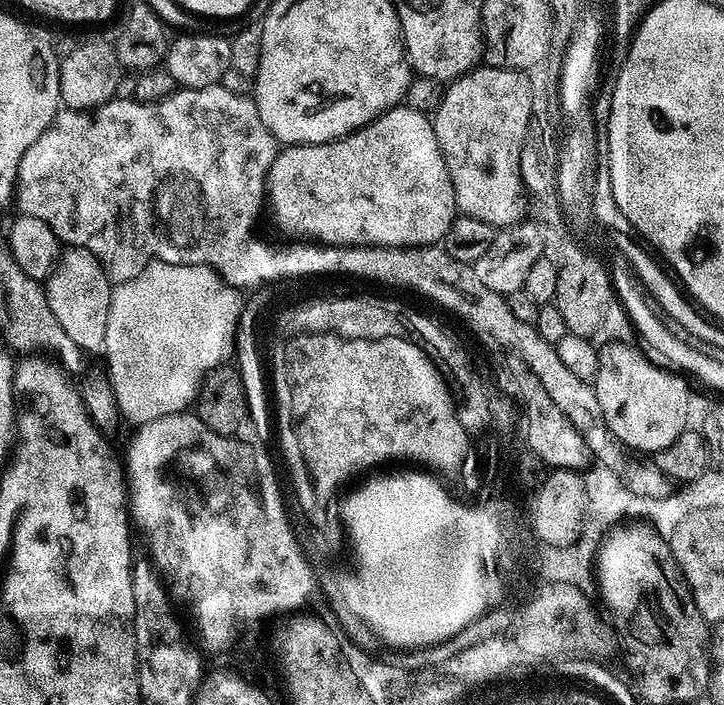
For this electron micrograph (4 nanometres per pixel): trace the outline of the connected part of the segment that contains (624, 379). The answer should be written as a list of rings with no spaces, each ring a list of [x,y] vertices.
[[[612,344],[608,349],[600,352],[600,365],[594,387],[598,394],[598,406],[602,406],[602,414],[606,418],[608,428],[617,440],[633,453],[655,454],[670,446],[689,427],[687,382],[689,383],[683,375],[660,368],[648,360],[639,347],[631,348],[628,344]]]

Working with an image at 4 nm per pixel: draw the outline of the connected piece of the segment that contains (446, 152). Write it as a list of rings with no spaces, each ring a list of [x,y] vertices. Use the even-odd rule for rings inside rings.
[[[477,66],[466,75],[451,81],[444,88],[444,96],[431,117],[450,182],[454,186],[457,209],[463,215],[478,218],[503,230],[519,221],[524,212],[524,183],[520,179],[520,156],[526,152],[526,141],[530,136],[532,112],[532,84],[525,73],[510,68]]]

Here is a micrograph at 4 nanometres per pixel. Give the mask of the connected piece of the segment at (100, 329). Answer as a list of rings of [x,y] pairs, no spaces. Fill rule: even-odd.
[[[65,247],[60,254],[60,261],[55,271],[48,277],[44,293],[46,302],[50,302],[50,310],[62,330],[74,341],[85,354],[103,353],[106,342],[106,322],[110,319],[110,298],[112,297],[113,281],[109,280],[108,273],[90,254],[90,250]]]

